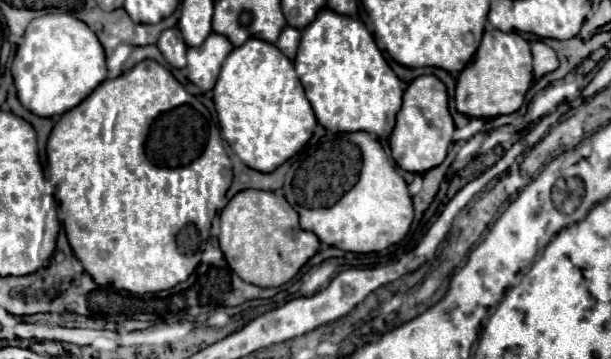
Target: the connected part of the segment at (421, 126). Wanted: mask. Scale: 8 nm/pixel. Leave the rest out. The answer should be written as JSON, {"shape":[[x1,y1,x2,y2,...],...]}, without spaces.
{"shape":[[419,76,403,94,403,108,397,114,397,124,389,138,393,160,407,172,423,174,445,160,454,130,453,118,447,110,445,84,435,76]]}

